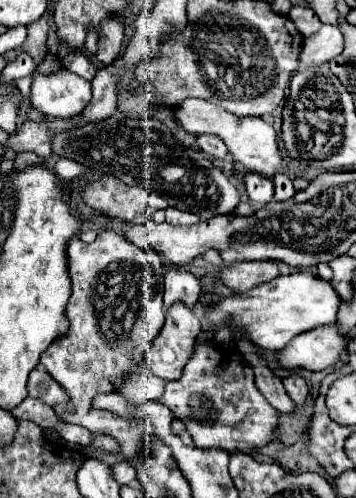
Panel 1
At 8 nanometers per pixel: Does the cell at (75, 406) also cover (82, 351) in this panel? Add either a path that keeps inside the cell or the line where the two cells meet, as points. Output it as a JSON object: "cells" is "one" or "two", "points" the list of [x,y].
{"cells":"one","points":[[76,379]]}

